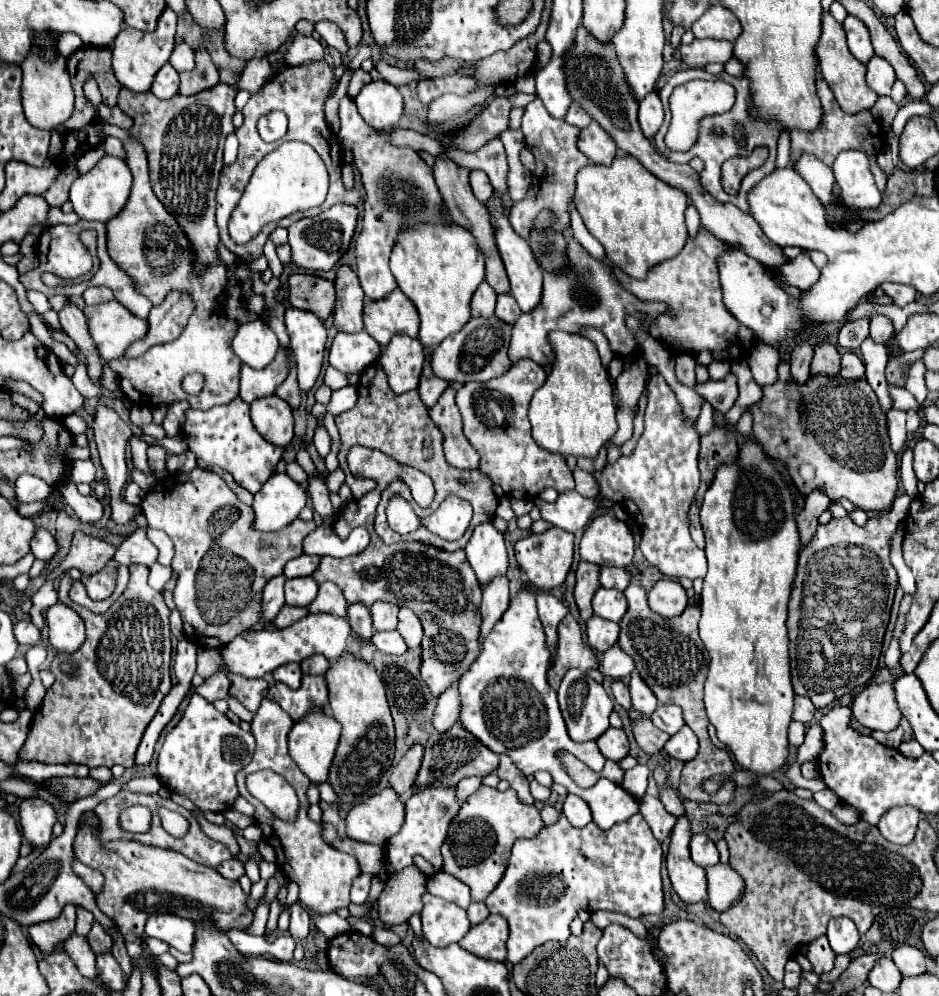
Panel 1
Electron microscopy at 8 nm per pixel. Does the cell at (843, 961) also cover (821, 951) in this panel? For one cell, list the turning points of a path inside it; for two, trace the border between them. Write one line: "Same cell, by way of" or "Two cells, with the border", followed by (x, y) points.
Two cells, with the border (820, 977), (823, 974), (828, 974), (829, 972), (831, 972), (831, 970), (833, 970), (836, 955)

